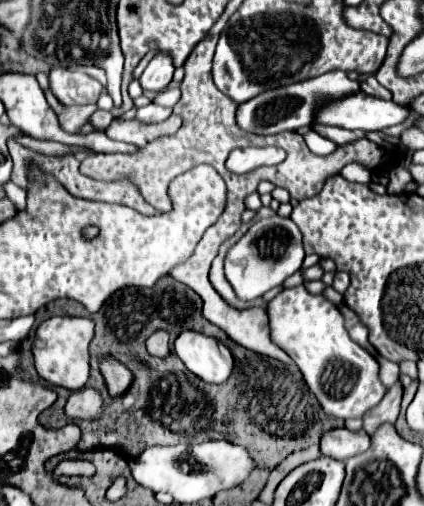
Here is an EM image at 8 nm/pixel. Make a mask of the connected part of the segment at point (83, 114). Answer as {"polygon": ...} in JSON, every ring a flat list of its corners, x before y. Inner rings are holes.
{"polygon":[[45,90,45,98,49,102,49,106,53,108,53,112,57,114,59,118,59,124,65,132,71,132,71,134,77,134,79,128,83,124,87,124,89,116,97,110,97,106,89,104,89,106,79,106,79,108,65,108,63,104,57,102,57,98,51,94,51,90]]}

